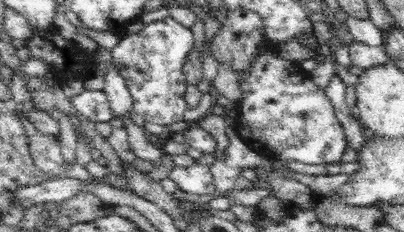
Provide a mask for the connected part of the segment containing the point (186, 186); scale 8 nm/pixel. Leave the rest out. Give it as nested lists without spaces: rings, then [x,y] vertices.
[[[195,163],[191,167],[175,167],[169,174],[169,178],[178,185],[179,189],[186,193],[196,195],[208,195],[217,192],[213,184],[213,175],[208,165]]]

